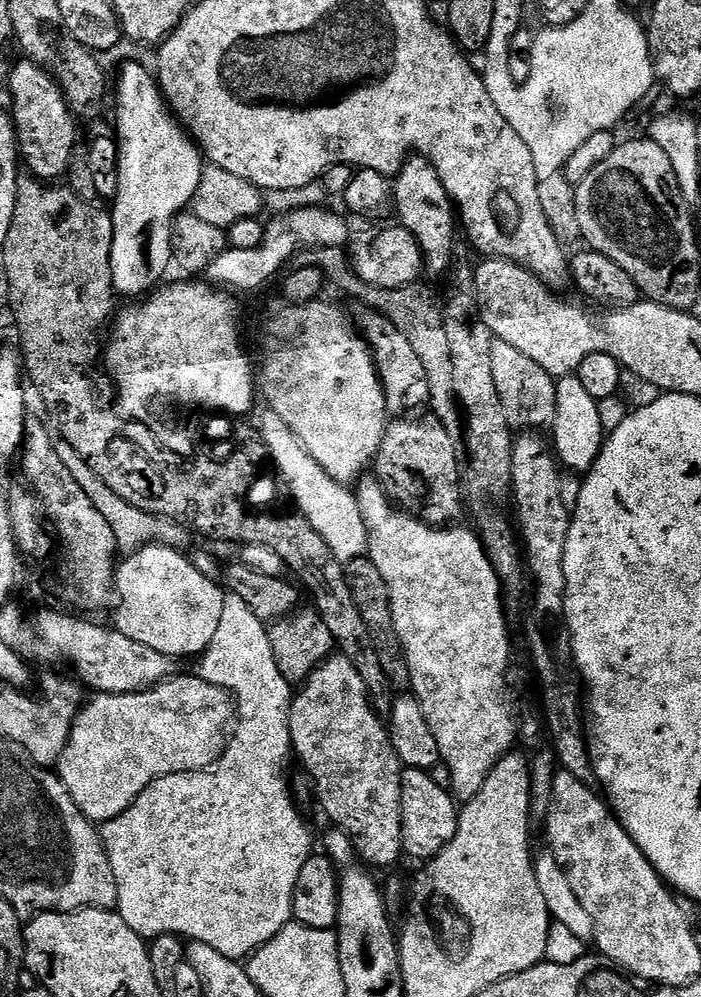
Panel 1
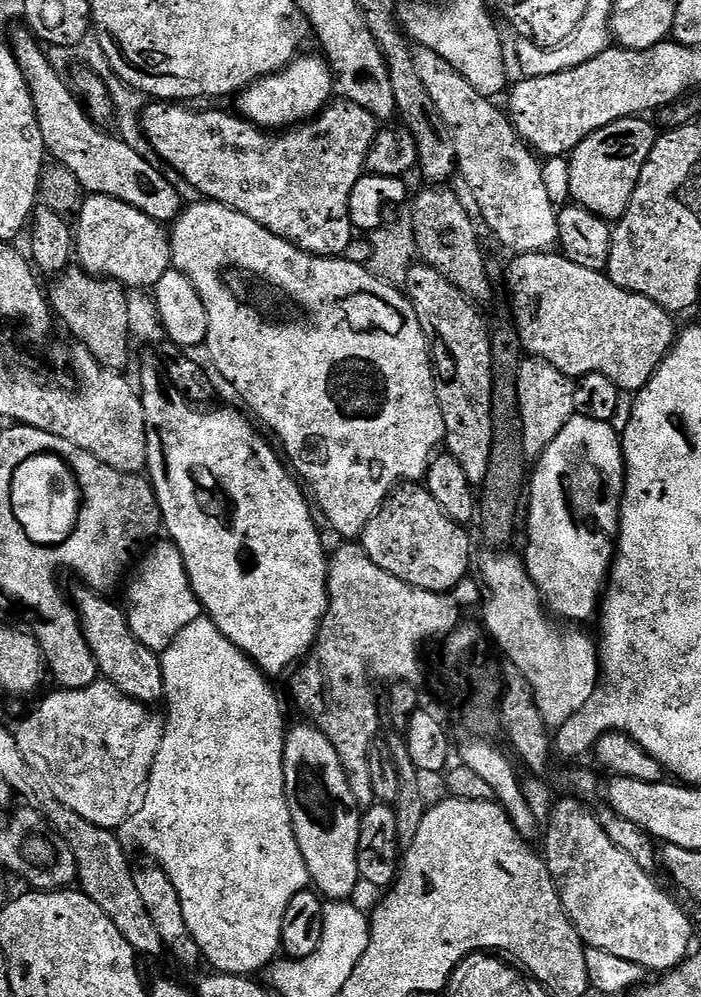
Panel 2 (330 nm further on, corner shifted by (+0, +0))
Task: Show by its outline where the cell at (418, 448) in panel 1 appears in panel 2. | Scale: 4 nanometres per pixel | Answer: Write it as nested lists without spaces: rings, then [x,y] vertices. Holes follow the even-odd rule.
[[[408,482],[397,487],[374,518],[370,518],[364,528],[362,543],[373,562],[394,574],[397,581],[448,594],[469,575],[468,567],[474,564],[468,531],[465,525],[456,524],[445,514],[427,488]]]

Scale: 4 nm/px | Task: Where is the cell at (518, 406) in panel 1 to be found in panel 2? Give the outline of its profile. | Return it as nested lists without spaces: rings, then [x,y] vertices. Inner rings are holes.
[[[428,186],[411,201],[410,215],[414,222],[414,238],[419,259],[445,276],[466,299],[477,306],[492,300],[494,280],[487,274],[488,260],[480,249],[480,236],[468,208],[448,186]]]

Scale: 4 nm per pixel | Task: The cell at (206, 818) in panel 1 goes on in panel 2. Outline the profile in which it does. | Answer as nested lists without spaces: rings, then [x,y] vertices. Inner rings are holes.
[[[201,614],[196,621],[182,629],[160,656],[160,665],[164,679],[164,700],[168,704],[162,746],[158,746],[158,754],[148,776],[148,787],[142,793],[142,803],[131,818],[120,825],[118,832],[125,845],[137,844],[146,855],[153,856],[156,859],[153,861],[167,874],[170,882],[174,882],[174,890],[178,890],[178,898],[182,898],[186,926],[190,926],[190,934],[200,947],[201,957],[205,961],[209,960],[215,971],[251,977],[259,968],[267,969],[277,959],[281,951],[282,918],[286,914],[286,906],[290,906],[290,898],[294,898],[294,894],[305,891],[310,884],[302,850],[298,850],[298,838],[294,834],[288,799],[284,796],[284,712],[272,689],[273,681],[264,675],[251,656],[234,646],[234,642],[230,642],[230,638],[226,638],[226,634],[222,634],[222,630],[218,630],[218,626],[214,626],[207,615]]]

